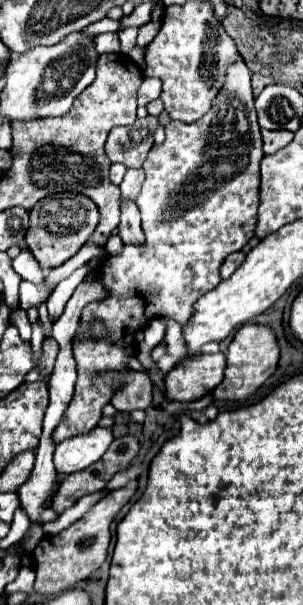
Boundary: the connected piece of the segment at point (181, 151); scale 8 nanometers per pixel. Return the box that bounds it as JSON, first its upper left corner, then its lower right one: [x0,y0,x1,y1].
[53,57,263,443]

